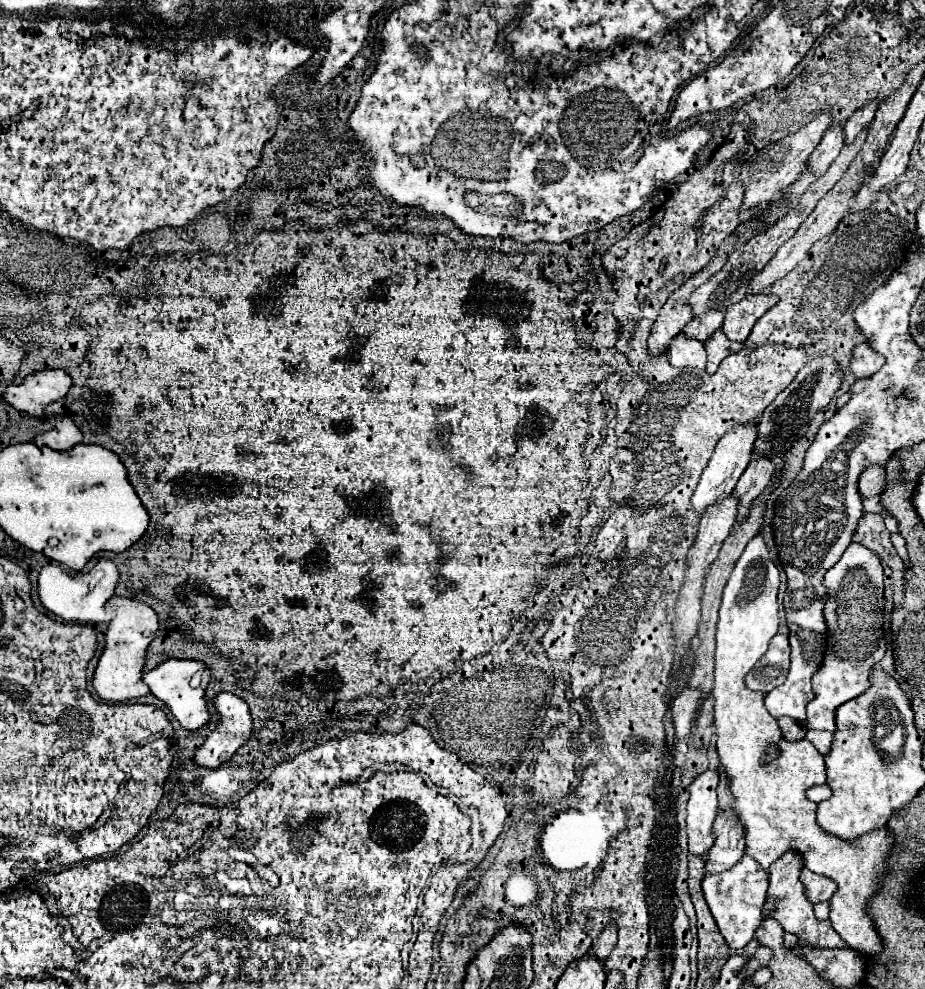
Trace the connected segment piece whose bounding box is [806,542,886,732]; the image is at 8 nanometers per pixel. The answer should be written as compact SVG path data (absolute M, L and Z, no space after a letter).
M852 542L842 558L824 576L830 600L824 604L828 624L828 646L820 672L812 678L816 698L808 704L806 728L836 730L836 708L868 688L868 674L886 652L886 638L882 630L884 608L884 572L880 560L866 546Z

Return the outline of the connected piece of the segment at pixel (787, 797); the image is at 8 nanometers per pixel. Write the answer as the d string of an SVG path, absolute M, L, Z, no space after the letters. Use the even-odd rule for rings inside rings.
M756 534L744 548L742 556L738 558L730 580L724 588L722 606L720 606L720 620L716 630L716 670L714 670L714 724L718 730L718 742L716 750L722 762L724 772L730 776L730 790L736 798L734 814L744 822L746 830L746 854L752 856L764 870L770 868L774 860L778 860L784 852L796 852L802 856L804 868L808 866L812 872L832 878L838 884L838 892L830 899L830 922L832 928L842 936L842 940L852 946L856 952L874 956L884 950L882 938L876 932L876 926L868 914L870 900L880 892L882 882L888 872L888 858L894 848L896 836L886 826L876 832L868 832L864 836L858 836L856 840L840 840L838 836L832 836L820 828L816 822L816 804L806 798L806 790L816 784L826 782L826 766L824 758L816 752L816 748L808 740L800 742L788 742L782 738L780 728L776 724L776 718L770 716L770 712L764 706L762 692L752 692L744 684L744 676L752 670L752 666L764 656L768 650L770 640L776 636L780 626L778 616L778 588L780 588L780 572L770 556L770 550L760 534ZM770 744L780 744L780 758L772 764L760 764L760 758L764 756L764 750Z

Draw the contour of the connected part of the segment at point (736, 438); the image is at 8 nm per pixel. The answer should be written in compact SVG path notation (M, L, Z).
M758 422L738 424L736 428L728 430L720 438L720 442L718 442L718 446L716 446L716 450L714 450L714 454L712 454L708 466L706 466L706 470L702 472L700 484L698 484L698 488L696 488L694 496L692 496L692 506L694 506L694 510L698 514L704 514L706 508L710 504L714 504L714 500L722 500L724 496L728 496L734 490L738 478L742 476L742 472L746 470L746 466L748 466L748 462L752 458L752 442L756 442L756 424Z

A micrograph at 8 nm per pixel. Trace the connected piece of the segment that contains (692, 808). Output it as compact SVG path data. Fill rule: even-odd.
M706 770L694 778L688 786L690 800L688 810L688 844L690 854L706 854L712 846L712 824L718 810L718 770Z

